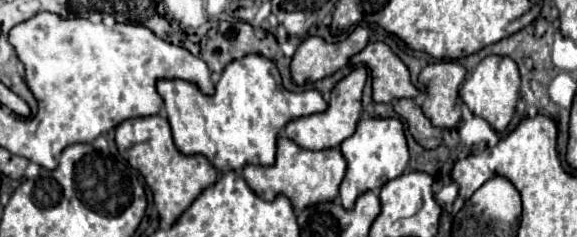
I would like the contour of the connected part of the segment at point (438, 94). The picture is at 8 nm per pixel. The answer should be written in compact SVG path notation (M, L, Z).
M439 61L429 64L422 69L419 75L419 81L427 85L427 97L421 103L425 115L429 117L429 121L439 127L439 129L451 129L457 125L457 121L461 119L461 111L455 111L455 107L459 105L459 85L463 83L467 75L467 69L457 63L457 61Z

